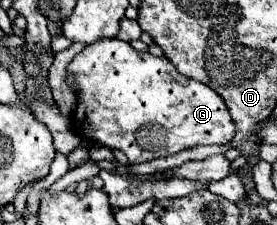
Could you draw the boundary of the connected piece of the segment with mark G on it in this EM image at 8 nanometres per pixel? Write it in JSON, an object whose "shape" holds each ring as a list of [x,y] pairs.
{"shape":[[[101,38],[101,42],[93,42],[89,46],[85,46],[67,66],[67,72],[71,74],[71,78],[75,80],[75,100],[77,100],[77,108],[75,108],[75,130],[81,138],[85,140],[91,140],[91,142],[97,142],[101,146],[107,146],[111,150],[121,150],[129,164],[141,164],[141,162],[147,162],[147,160],[155,160],[155,158],[165,158],[169,154],[175,154],[175,152],[181,152],[181,150],[187,150],[187,148],[195,148],[195,146],[205,146],[205,144],[227,144],[233,134],[235,134],[235,126],[231,122],[231,114],[229,114],[229,108],[225,106],[225,100],[215,92],[211,90],[207,84],[203,82],[197,82],[193,78],[185,78],[167,58],[155,58],[151,56],[149,52],[137,52],[131,44],[119,40],[119,38]]]}

